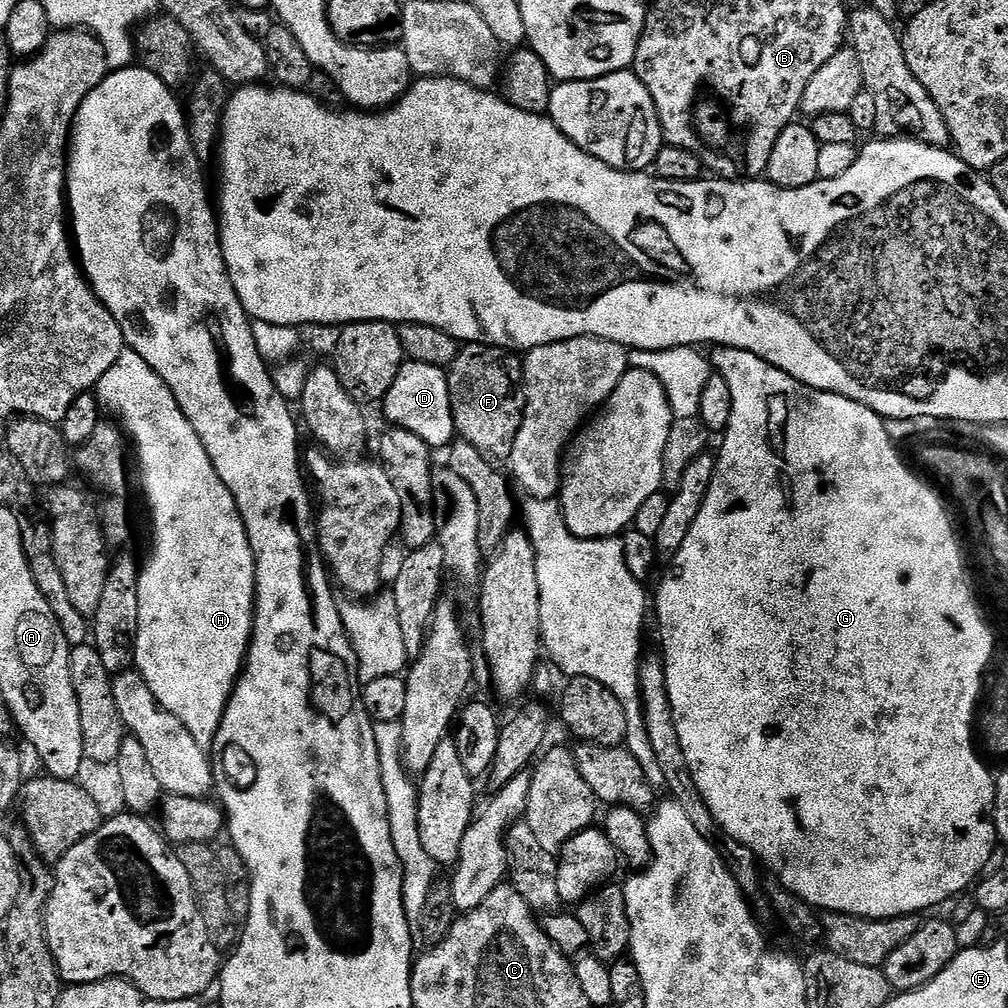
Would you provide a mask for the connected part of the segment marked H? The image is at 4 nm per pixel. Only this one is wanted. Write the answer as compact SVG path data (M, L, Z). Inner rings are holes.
M125 350L123 354L118 358L118 362L114 362L114 366L110 366L110 370L106 370L106 374L100 380L98 385L99 397L103 400L108 408L117 416L115 419L122 425L123 431L126 433L127 439L134 445L134 460L140 463L140 484L144 487L144 496L148 499L148 508L152 511L152 557L148 560L148 565L145 566L144 572L142 568L142 575L138 580L138 595L140 598L140 630L138 633L138 639L140 639L140 649L135 649L134 652L134 664L140 667L139 673L142 675L143 683L147 684L152 691L152 695L155 696L156 700L163 705L167 712L172 712L183 724L188 727L190 734L197 738L205 738L204 736L212 736L221 731L224 714L228 710L229 701L232 699L233 693L236 691L238 681L241 679L242 673L246 668L246 661L250 655L250 645L254 635L254 617L258 612L258 557L256 550L252 542L252 537L248 534L248 525L244 523L244 518L240 510L239 504L236 503L236 497L232 495L232 491L229 490L227 484L224 483L224 479L220 477L219 472L216 471L216 465L212 463L212 456L208 452L208 448L204 445L204 442L200 435L196 432L196 428L190 421L188 421L188 415L185 414L183 409L180 408L180 401L177 400L175 392L165 384L164 380L157 372L148 365L148 359L144 357L139 351L132 352L132 350Z

